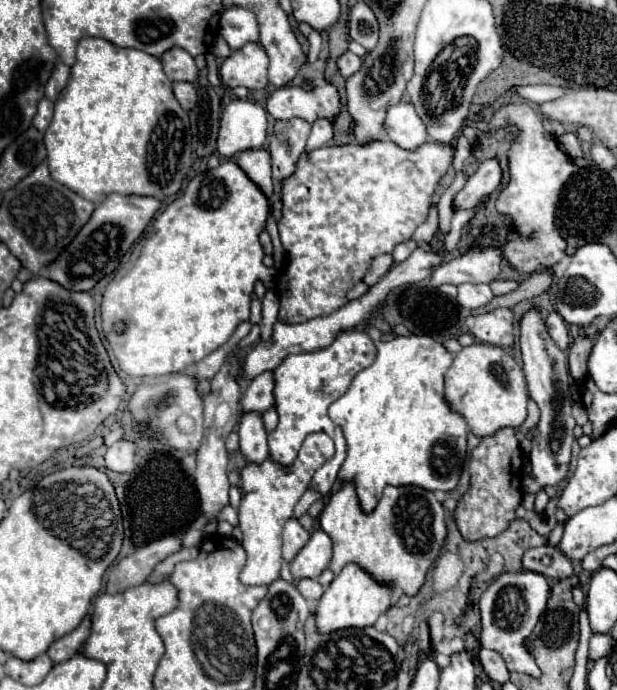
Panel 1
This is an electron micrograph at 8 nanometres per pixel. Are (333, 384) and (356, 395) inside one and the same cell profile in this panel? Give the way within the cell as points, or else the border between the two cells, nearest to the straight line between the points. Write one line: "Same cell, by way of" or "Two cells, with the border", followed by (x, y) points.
Two cells, with the border (347, 449), (342, 428), (330, 419), (328, 409), (336, 399), (339, 399), (346, 393), (354, 377), (374, 363), (377, 355)

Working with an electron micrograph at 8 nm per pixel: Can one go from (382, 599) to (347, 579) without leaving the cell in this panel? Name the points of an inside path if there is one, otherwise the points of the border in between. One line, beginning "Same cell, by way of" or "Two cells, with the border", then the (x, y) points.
Same cell, by way of (364, 594)

